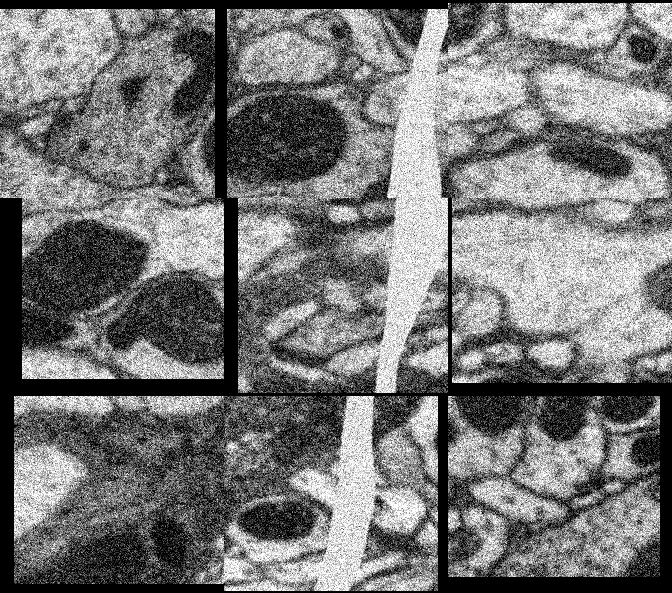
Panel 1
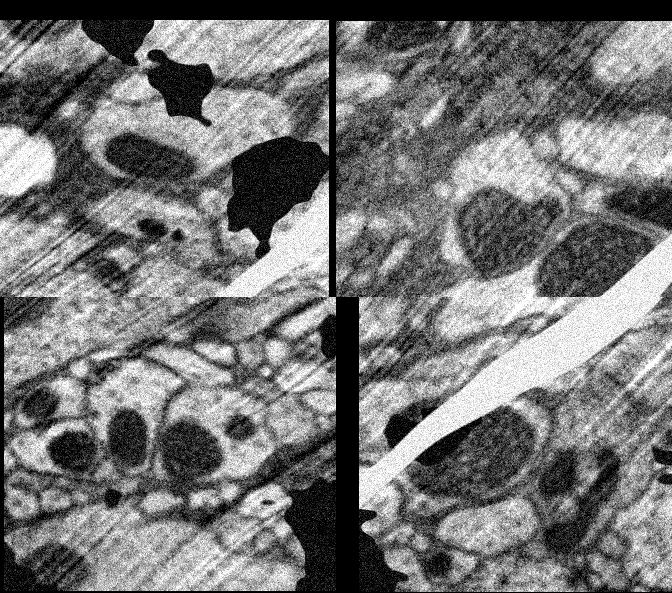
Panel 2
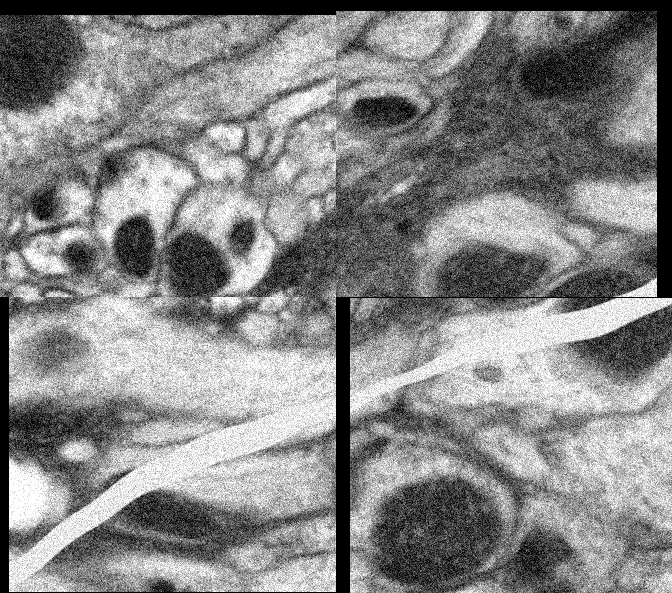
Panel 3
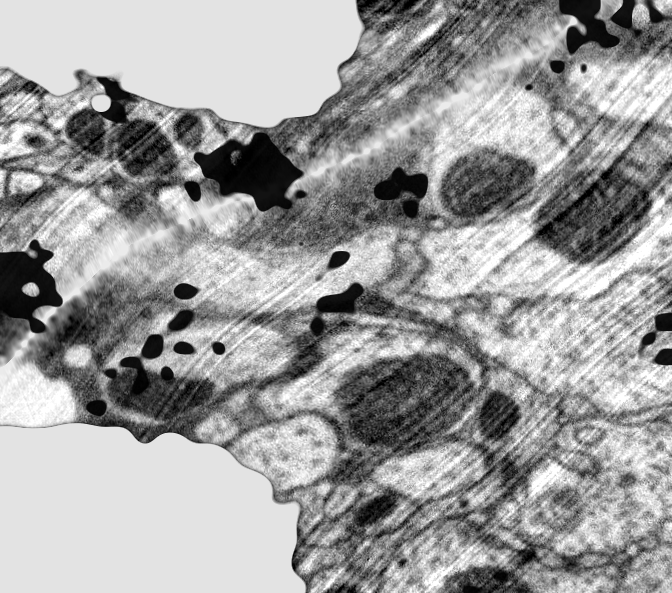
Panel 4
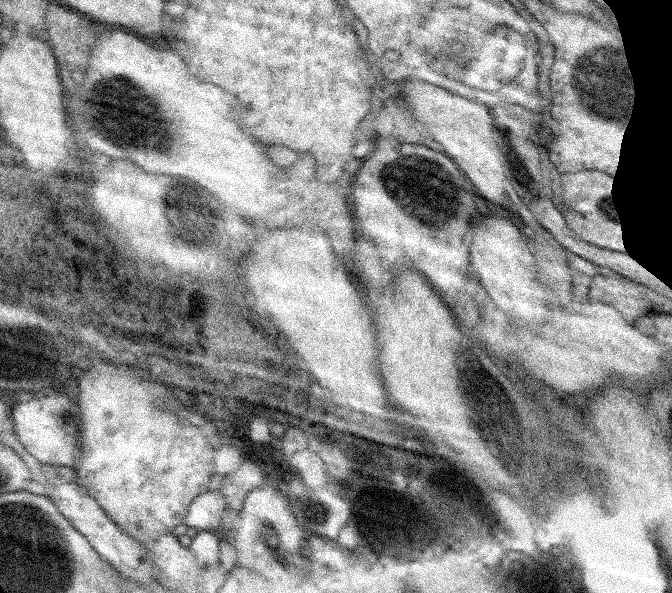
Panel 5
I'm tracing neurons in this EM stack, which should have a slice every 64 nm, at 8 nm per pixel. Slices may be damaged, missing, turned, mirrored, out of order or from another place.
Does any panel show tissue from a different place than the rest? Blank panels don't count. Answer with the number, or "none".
none

